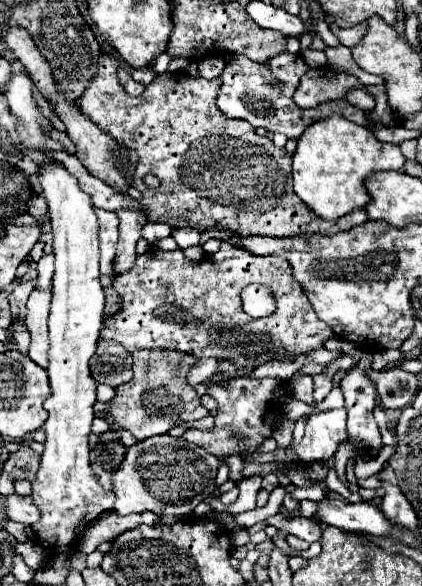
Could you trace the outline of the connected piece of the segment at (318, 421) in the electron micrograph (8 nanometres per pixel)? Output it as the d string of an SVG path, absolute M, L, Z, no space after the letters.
M345 409L311 415L305 425L303 441L291 441L287 451L297 455L303 465L327 463L335 455L337 445L347 439L345 417Z

